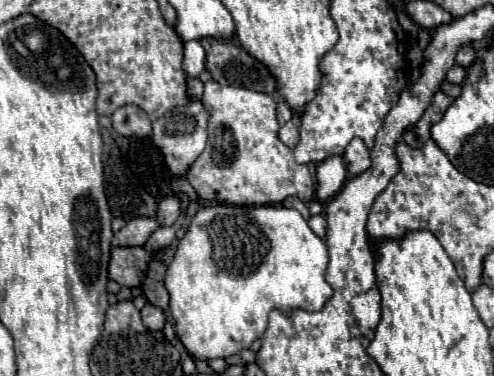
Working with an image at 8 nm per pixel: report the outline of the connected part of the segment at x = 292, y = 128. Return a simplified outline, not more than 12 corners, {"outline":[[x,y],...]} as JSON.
{"outline":[[293,116],[277,132],[283,144],[293,148],[299,140],[299,118]]}

